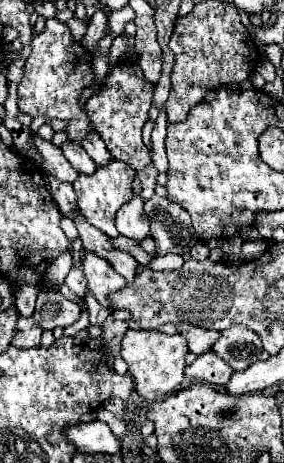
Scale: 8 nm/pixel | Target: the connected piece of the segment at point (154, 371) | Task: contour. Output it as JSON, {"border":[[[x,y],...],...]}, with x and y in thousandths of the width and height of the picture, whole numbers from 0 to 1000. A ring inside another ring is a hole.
{"border":[[[447,711],[426,737],[426,771],[454,788],[454,810],[475,823],[475,840],[496,857],[525,866],[553,866],[616,844],[651,819],[651,767],[658,737],[644,724],[581,724],[567,715],[511,715],[511,711]]]}

